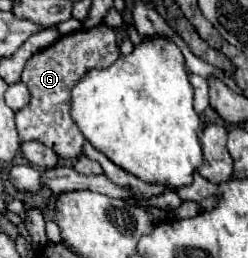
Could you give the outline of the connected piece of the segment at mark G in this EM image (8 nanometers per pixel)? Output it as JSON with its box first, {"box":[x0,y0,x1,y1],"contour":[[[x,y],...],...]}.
{"box":[16,25,120,159],"contour":[[[100,25],[94,29],[80,29],[70,35],[62,35],[54,45],[44,51],[34,53],[24,71],[22,81],[26,83],[32,101],[28,107],[16,111],[16,125],[20,141],[40,141],[54,149],[62,159],[74,159],[82,155],[84,135],[70,117],[70,91],[84,77],[86,71],[94,67],[108,67],[120,57],[114,29]]]}

